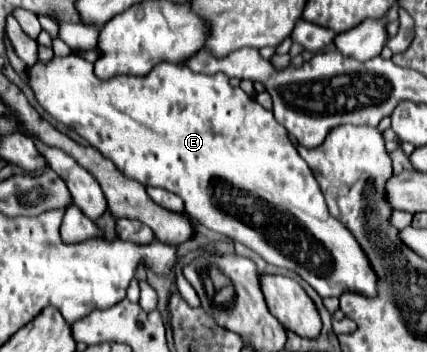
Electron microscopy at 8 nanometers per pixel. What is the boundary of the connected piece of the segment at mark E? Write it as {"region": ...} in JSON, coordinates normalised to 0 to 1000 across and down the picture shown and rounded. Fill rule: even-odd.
{"region":[[[169,145],[155,162],[122,162],[117,173],[84,173],[75,190],[61,196],[61,236],[75,253],[84,287],[94,293],[98,310],[108,310],[136,349],[159,355],[164,366],[173,366],[187,389],[197,389],[215,418],[225,418],[234,435],[244,435],[244,446],[253,446],[290,497],[328,514],[342,531],[379,531],[398,548],[412,548],[417,560],[426,560],[431,582],[436,582],[436,605],[464,628],[468,639],[511,656],[548,685],[571,690],[576,702],[585,702],[590,713],[600,713],[618,741],[674,764],[674,770],[693,770],[726,815],[735,815],[735,827],[759,849],[759,844],[796,844],[796,832],[810,827],[829,827],[857,844],[881,844],[885,832],[885,798],[881,798],[881,776],[871,776],[871,753],[862,753],[857,730],[852,730],[852,707],[843,707],[843,690],[834,685],[834,673],[824,673],[824,662],[815,662],[815,645],[806,645],[806,634],[787,628],[773,605],[768,588],[759,577],[759,560],[749,548],[749,531],[731,497],[731,486],[721,480],[721,469],[707,457],[707,446],[698,440],[693,418],[684,412],[674,372],[642,338],[637,315],[623,315],[609,293],[600,293],[590,276],[581,276],[567,253],[553,253],[534,236],[534,213],[525,207],[501,207],[501,213],[478,213],[478,207],[450,207],[450,196],[440,196],[431,179],[389,179],[379,173],[375,185],[365,185],[365,196],[356,196],[356,207],[337,213],[337,219],[304,219],[304,213],[281,213],[281,219],[262,219],[253,230],[234,230],[220,202],[215,202],[215,179],[197,173],[197,162],[178,145]]]}

